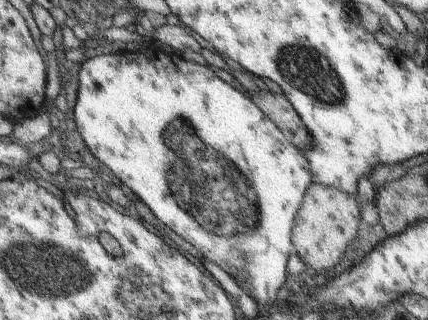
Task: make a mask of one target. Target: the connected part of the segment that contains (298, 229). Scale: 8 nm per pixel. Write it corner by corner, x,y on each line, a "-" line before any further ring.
311,183
303,196
302,206
295,216
291,239
301,260
316,272
323,272
340,262
344,249
356,236
360,220
358,200
356,196
348,195
332,187

